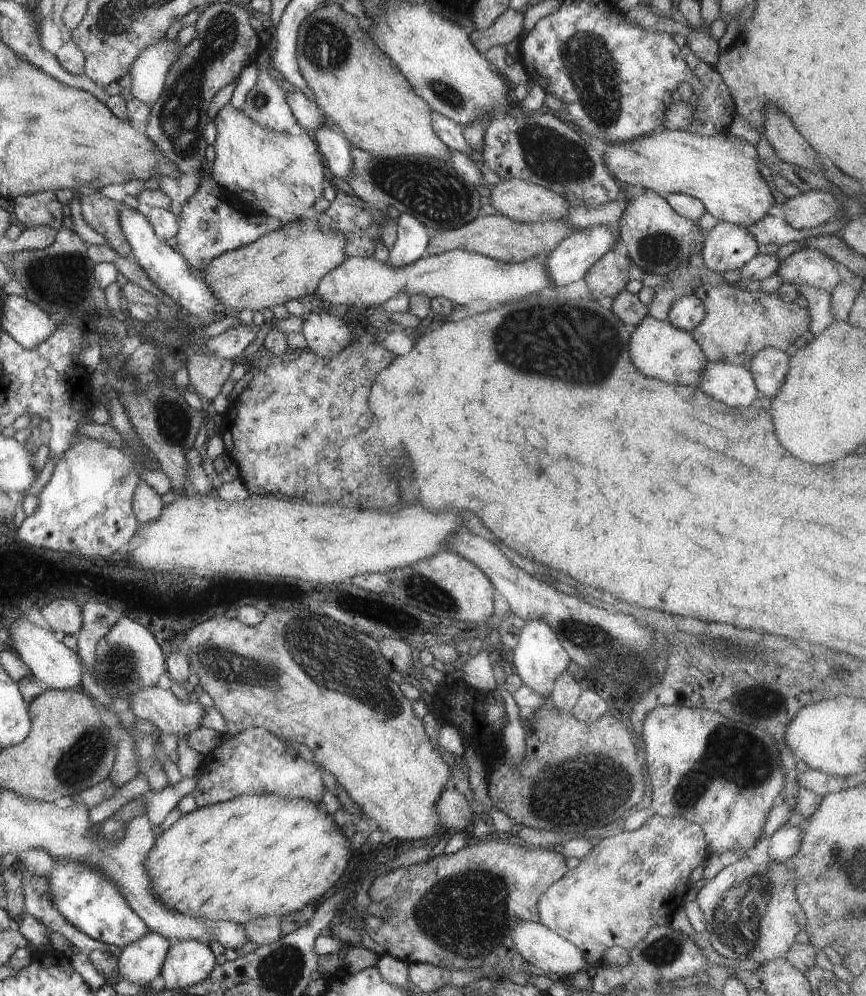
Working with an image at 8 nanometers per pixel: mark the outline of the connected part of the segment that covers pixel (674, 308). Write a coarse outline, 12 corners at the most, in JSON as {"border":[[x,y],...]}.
{"border":[[694,294],[674,301],[668,320],[676,328],[694,330],[705,306]]}

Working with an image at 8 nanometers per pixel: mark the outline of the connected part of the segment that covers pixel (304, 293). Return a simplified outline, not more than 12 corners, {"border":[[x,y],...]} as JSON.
{"border":[[296,220],[196,272],[225,307],[316,295],[339,233]]}

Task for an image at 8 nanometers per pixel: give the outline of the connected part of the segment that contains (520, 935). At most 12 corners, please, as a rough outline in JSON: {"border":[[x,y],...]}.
{"border":[[522,921],[517,951],[537,972],[569,978],[592,969],[572,941]]}

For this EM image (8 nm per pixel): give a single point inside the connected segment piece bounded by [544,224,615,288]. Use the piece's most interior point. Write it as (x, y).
(569, 262)

